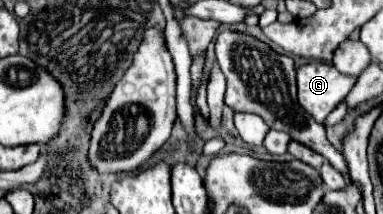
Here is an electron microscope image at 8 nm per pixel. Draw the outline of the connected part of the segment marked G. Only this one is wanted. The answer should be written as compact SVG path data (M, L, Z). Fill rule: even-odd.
M310 62L298 68L298 102L322 124L354 84L356 78L340 74L332 64Z

